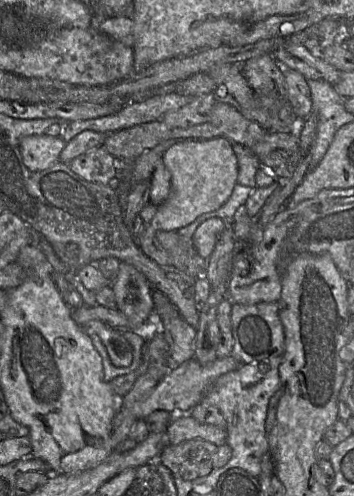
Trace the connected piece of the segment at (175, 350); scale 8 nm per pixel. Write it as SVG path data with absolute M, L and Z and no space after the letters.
M161 291L152 292L154 301L153 319L158 323L159 332L163 335L170 348L170 357L173 365L180 365L185 361L194 358L194 344L197 328L190 326L180 315L170 299Z

